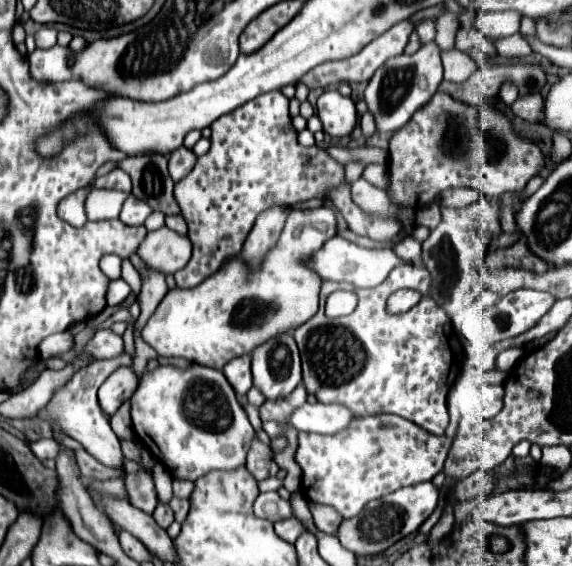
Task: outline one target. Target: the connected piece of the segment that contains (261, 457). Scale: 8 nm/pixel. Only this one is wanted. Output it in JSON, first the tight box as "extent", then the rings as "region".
{"extent":[246,437,278,481],"region":[[[258,437],[252,439],[250,451],[248,451],[248,459],[246,465],[250,469],[250,473],[260,481],[264,477],[274,477],[278,473],[278,465],[274,463],[272,451],[266,443],[262,443]]]}

